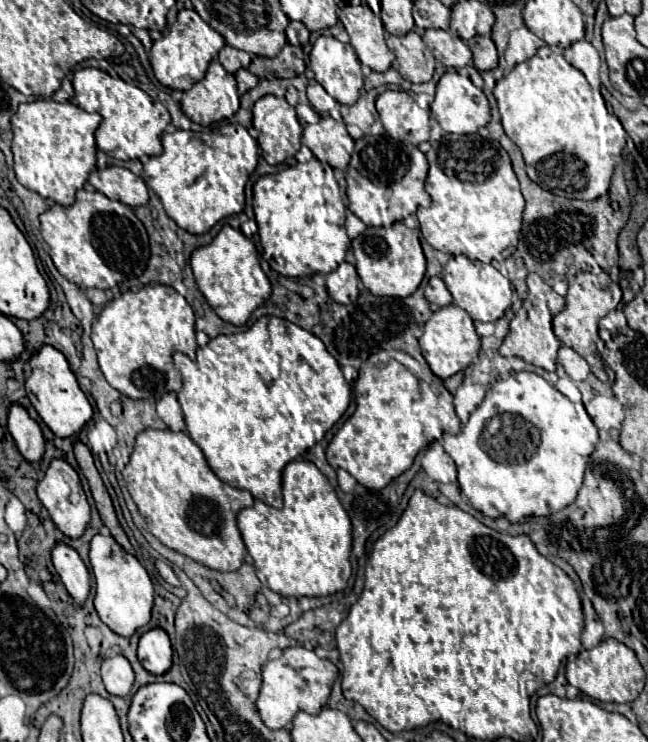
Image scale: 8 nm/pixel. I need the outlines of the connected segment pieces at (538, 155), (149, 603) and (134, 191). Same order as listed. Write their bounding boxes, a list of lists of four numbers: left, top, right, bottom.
[[493,41,627,201],[89,535,153,637],[89,167,149,207]]

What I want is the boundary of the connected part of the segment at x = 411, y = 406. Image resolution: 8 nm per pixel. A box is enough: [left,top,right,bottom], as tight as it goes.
[327,349,461,489]

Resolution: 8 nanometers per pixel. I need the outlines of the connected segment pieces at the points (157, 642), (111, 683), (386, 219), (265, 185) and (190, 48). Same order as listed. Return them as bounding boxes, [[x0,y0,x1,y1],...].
[[137,629,173,675],[101,655,133,697],[345,135,431,227],[253,159,349,277],[149,9,225,91]]

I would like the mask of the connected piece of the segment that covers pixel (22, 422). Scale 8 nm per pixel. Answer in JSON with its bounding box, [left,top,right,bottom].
[9,405,45,463]

